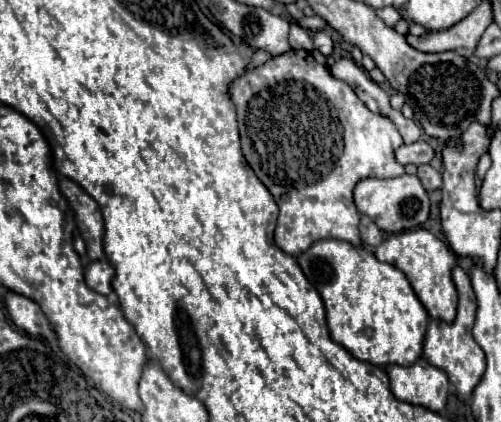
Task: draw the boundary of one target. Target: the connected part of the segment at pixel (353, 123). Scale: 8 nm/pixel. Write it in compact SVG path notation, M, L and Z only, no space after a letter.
M292 49L268 59L252 71L244 71L228 85L228 95L236 105L244 157L280 209L274 231L276 245L294 257L304 253L318 239L342 239L360 245L360 213L352 201L352 191L354 185L366 177L388 179L404 175L404 167L394 157L396 147L402 147L402 137L396 127L386 117L382 117L382 125L376 125L378 117L366 109L356 93L344 81L334 79L330 71L304 49Z

